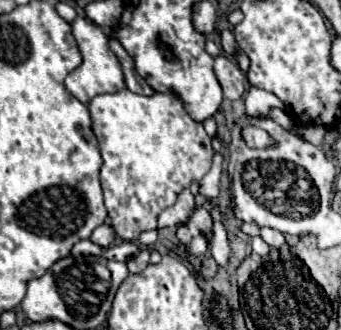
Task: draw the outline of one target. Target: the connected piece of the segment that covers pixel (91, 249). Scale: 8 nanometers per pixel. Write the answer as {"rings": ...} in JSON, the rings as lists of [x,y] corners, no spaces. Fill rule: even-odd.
{"rings":[[[83,239],[83,241],[75,243],[73,251],[71,251],[73,257],[79,257],[79,255],[101,255],[101,253],[103,253],[103,249],[99,245],[95,245],[93,241],[89,241],[89,239]]]}

